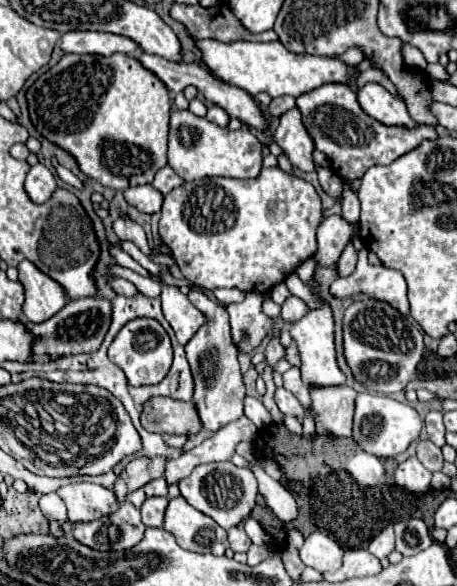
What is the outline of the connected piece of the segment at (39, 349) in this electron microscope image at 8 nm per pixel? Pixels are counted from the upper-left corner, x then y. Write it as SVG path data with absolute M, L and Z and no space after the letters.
M77 298L69 300L63 310L59 310L55 316L51 316L45 322L29 322L25 320L25 328L29 334L33 334L33 356L49 356L49 358L61 358L61 356L75 356L75 354L89 354L97 352L107 330L111 324L111 300L105 298Z

